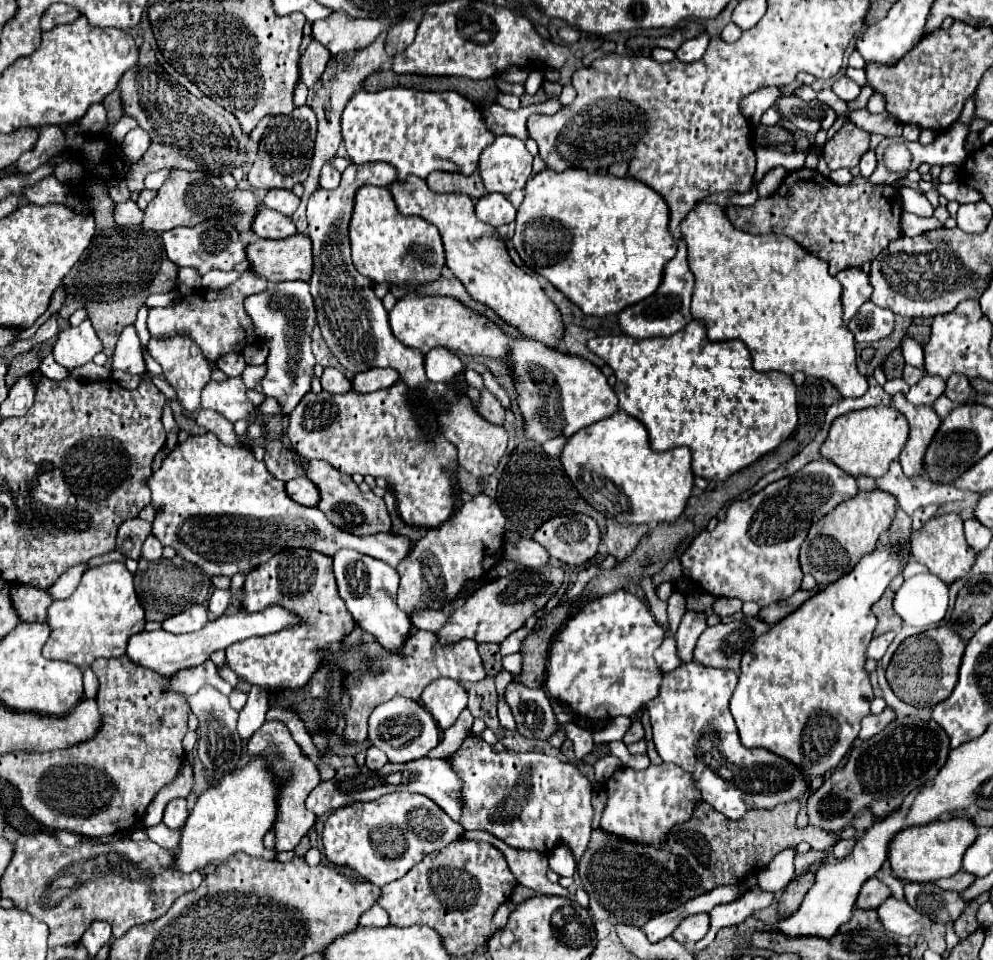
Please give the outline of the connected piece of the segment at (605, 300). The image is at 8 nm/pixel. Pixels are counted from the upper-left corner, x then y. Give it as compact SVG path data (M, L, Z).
M544 168L526 182L512 242L524 264L550 280L582 312L606 316L618 314L622 308L644 300L660 286L664 266L676 256L676 240L668 230L668 222L668 204L640 180L630 176L616 178L612 174L590 174L576 168L568 168L566 172Z

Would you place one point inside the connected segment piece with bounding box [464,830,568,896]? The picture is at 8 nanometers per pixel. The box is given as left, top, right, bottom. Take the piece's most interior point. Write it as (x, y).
(530, 868)

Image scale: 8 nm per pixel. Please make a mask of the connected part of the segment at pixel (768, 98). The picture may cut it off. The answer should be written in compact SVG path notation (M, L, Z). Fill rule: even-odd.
M762 88L758 92L752 92L752 96L746 96L746 100L742 100L742 114L746 116L746 120L750 120L752 126L756 126L760 122L760 116L782 96L782 92L778 88Z

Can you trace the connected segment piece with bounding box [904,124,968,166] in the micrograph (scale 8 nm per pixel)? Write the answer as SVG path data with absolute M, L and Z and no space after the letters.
M954 124L948 132L940 134L938 140L934 140L928 146L922 146L920 142L904 142L914 154L912 162L930 162L932 166L938 164L942 166L944 162L962 162L966 160L964 152L964 140L968 136L968 126L966 124Z

